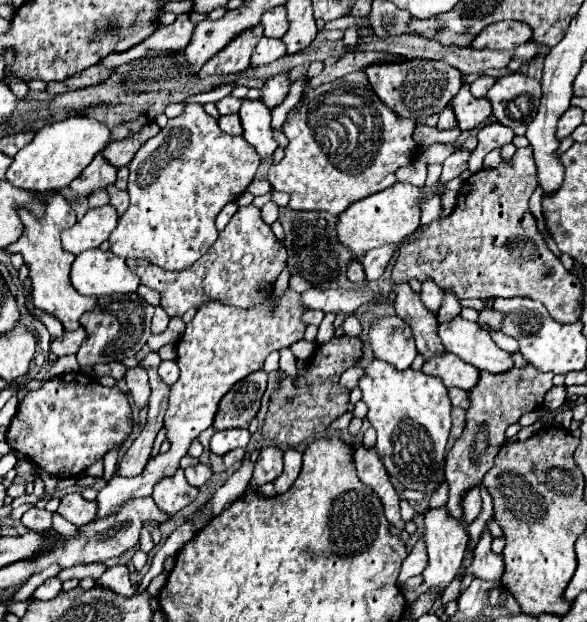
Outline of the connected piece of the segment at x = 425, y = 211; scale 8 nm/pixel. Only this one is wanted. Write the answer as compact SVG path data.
M441 196L427 198L427 200L421 204L421 224L429 224L429 222L433 222L435 218L441 218L441 212L443 212Z

